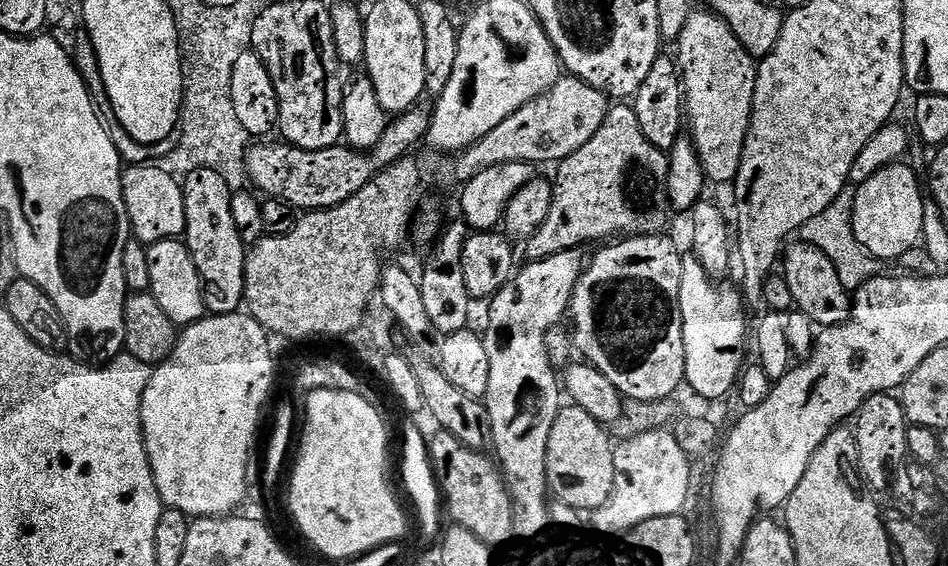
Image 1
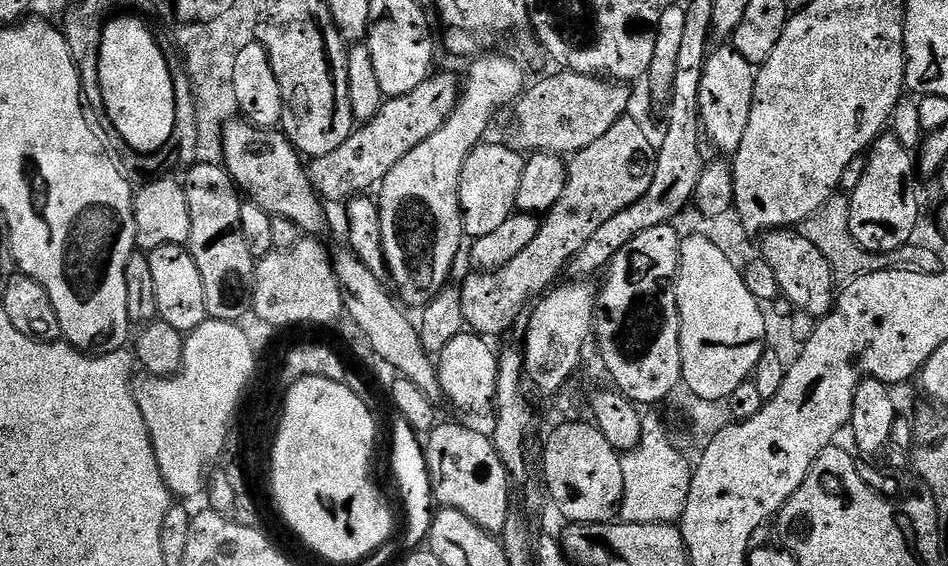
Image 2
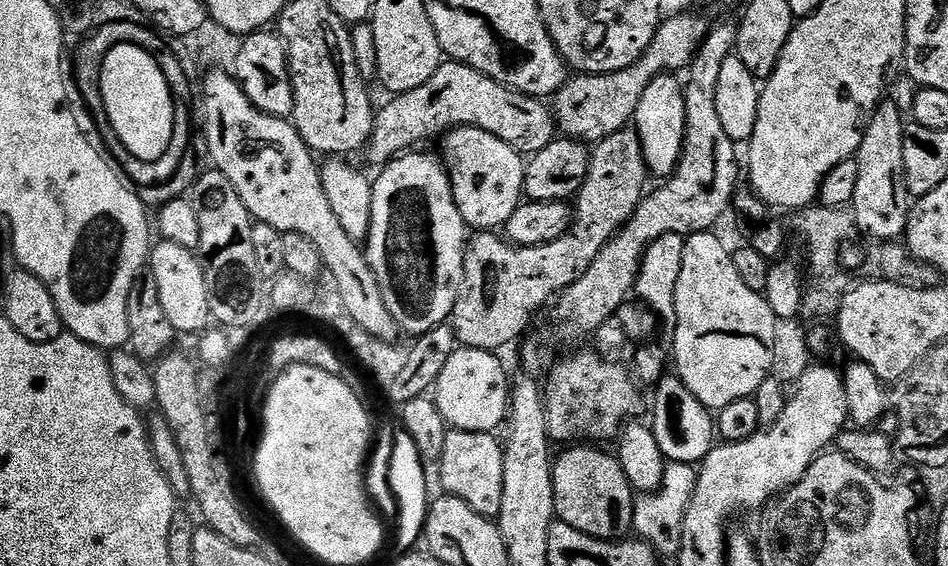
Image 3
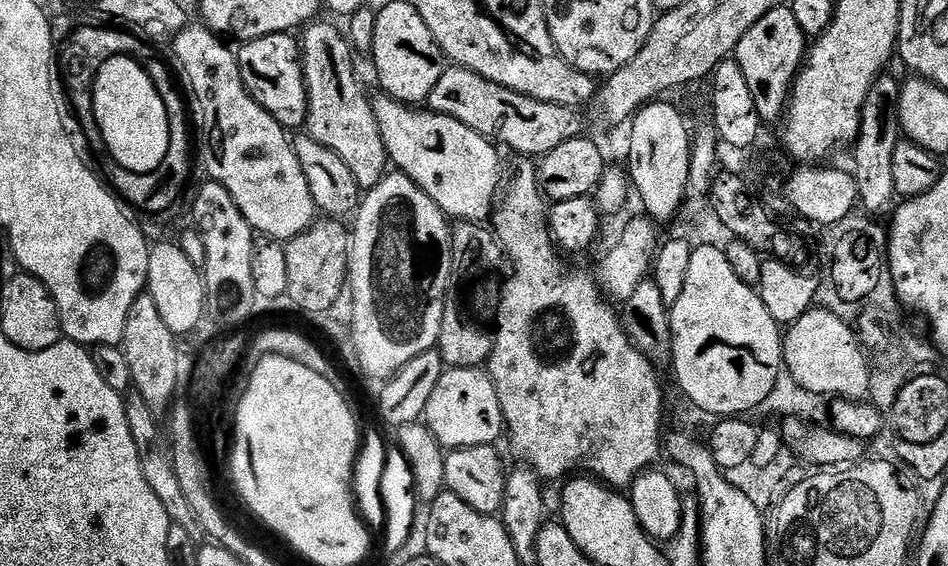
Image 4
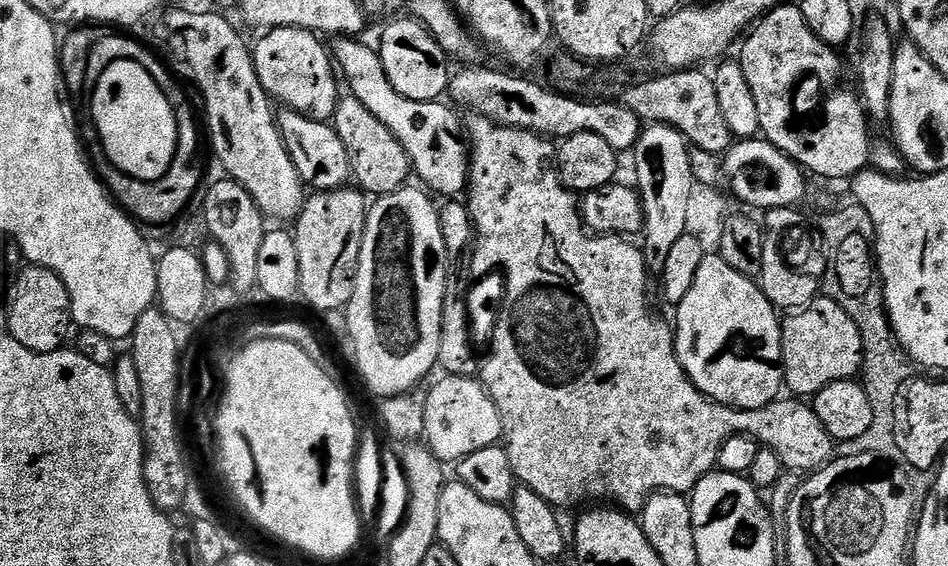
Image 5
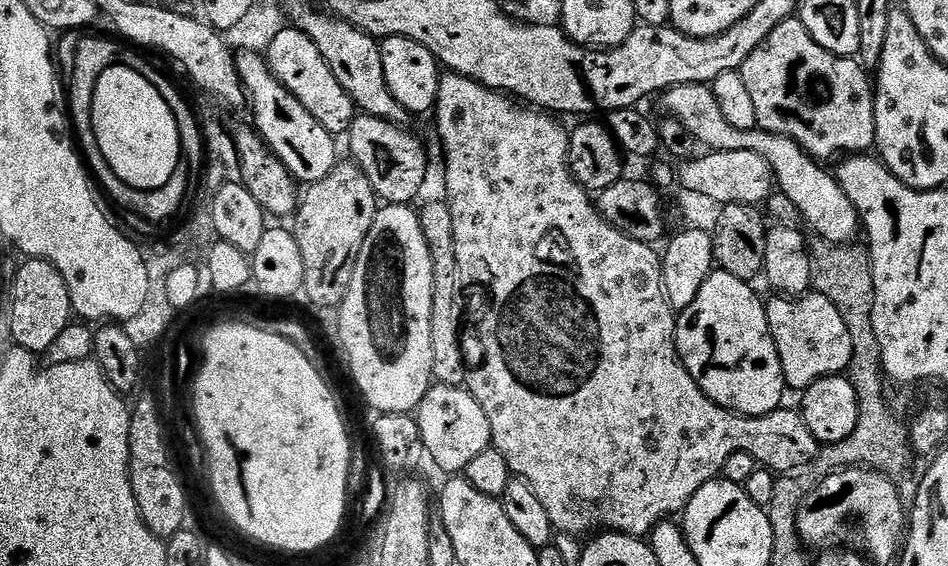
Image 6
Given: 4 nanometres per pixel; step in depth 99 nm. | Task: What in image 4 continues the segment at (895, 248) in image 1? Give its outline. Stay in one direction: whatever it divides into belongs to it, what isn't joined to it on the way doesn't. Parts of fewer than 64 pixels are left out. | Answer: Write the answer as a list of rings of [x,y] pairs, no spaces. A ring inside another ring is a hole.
[[[880,75],[874,82],[874,86],[870,86],[870,94],[866,94],[866,102],[860,119],[860,132],[854,141],[854,149],[856,148],[854,175],[860,195],[858,204],[872,218],[880,218],[883,212],[891,213],[898,196],[894,170],[898,166],[896,147],[899,146],[900,140],[902,141],[900,126],[902,84],[899,79],[896,81],[894,77],[888,75]]]

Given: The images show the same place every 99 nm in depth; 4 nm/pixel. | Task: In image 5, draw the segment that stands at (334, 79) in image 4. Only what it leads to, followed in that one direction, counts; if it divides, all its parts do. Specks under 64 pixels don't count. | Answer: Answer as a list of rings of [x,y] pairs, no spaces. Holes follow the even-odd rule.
[[[351,94],[345,95],[336,105],[334,127],[338,138],[344,143],[344,149],[348,152],[351,175],[365,193],[373,192],[373,197],[379,198],[397,192],[409,183],[408,155],[386,130],[386,126],[382,126],[382,122],[378,122],[374,114],[370,114],[370,110],[366,110],[366,106],[362,106],[362,102],[355,100]]]

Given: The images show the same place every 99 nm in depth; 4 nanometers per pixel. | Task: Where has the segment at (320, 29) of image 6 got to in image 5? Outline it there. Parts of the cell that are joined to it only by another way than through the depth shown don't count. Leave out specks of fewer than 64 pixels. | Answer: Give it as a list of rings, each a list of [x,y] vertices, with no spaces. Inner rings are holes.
[[[340,38],[330,48],[343,83],[344,80],[348,83],[347,91],[355,100],[362,102],[362,106],[366,106],[366,110],[370,110],[370,114],[374,114],[374,118],[382,122],[382,126],[386,126],[386,130],[408,155],[408,163],[415,179],[417,176],[421,180],[419,183],[429,193],[437,197],[444,196],[440,198],[459,197],[456,195],[459,192],[461,195],[468,186],[470,148],[462,135],[460,120],[455,116],[457,113],[447,103],[444,105],[444,102],[433,103],[429,108],[427,104],[402,98],[402,94],[398,94],[398,90],[394,90],[394,86],[390,86],[386,78],[379,51],[375,47],[363,48],[360,42],[356,38]],[[428,111],[432,111],[433,120],[428,117]],[[432,124],[436,127],[436,132],[432,129]]]

